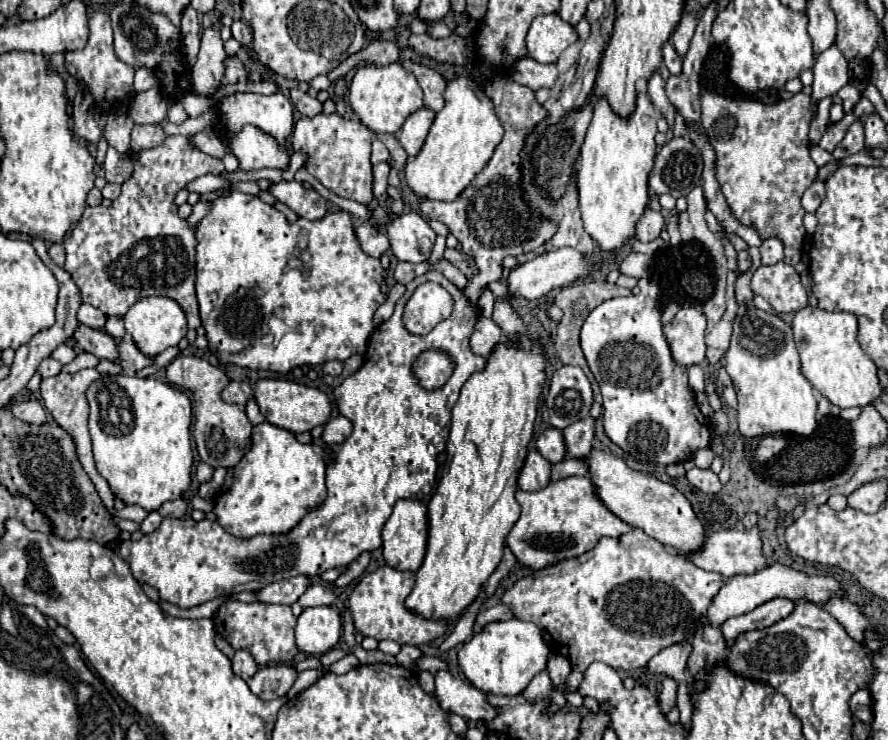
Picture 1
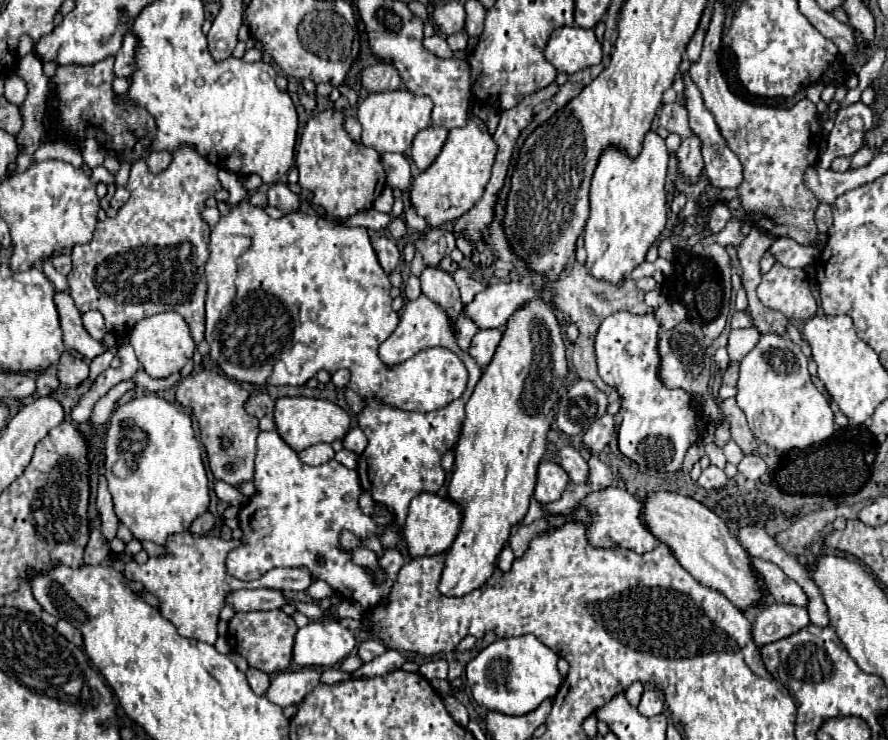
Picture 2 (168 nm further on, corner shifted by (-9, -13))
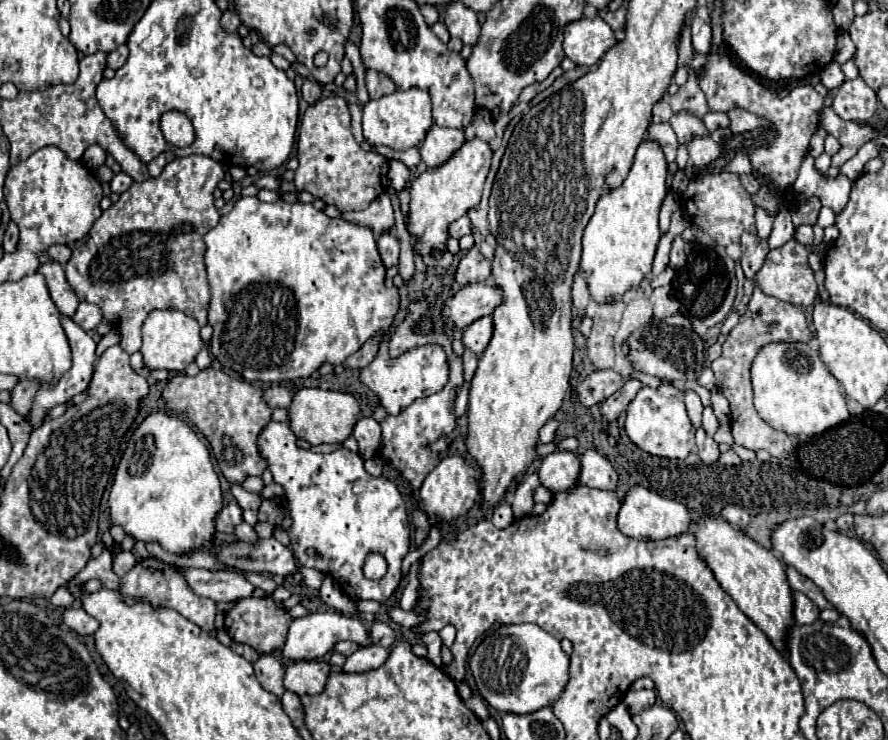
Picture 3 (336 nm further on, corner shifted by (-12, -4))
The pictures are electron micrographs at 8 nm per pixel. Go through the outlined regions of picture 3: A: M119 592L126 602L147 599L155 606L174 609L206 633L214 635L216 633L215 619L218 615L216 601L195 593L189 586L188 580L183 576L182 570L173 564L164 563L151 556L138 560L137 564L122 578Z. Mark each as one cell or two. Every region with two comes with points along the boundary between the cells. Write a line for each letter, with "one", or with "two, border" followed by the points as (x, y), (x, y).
A: one

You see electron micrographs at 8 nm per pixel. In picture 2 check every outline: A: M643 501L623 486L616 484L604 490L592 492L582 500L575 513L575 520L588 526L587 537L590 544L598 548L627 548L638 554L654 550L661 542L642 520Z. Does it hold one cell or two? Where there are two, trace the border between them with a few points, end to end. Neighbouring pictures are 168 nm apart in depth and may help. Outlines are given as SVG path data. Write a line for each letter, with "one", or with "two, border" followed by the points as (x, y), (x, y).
A: one

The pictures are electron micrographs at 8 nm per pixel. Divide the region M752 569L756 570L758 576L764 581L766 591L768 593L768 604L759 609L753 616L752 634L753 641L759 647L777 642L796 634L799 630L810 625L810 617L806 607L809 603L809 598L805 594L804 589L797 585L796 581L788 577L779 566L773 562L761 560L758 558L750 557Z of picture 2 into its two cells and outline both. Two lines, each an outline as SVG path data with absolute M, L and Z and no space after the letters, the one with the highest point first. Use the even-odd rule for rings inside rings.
M750 557L752 569L764 581L768 600L775 603L795 604L799 607L807 607L809 598L804 589L797 585L796 581L788 577L779 566L773 562Z
M770 601L753 616L753 641L762 647L788 638L810 623L806 607Z

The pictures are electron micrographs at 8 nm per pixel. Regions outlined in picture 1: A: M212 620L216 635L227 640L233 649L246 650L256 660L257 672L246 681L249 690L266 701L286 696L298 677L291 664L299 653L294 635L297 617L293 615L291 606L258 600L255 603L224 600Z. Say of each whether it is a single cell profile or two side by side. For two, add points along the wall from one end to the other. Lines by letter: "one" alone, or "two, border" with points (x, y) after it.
A: two, border (290, 664), (272, 663), (258, 666)

